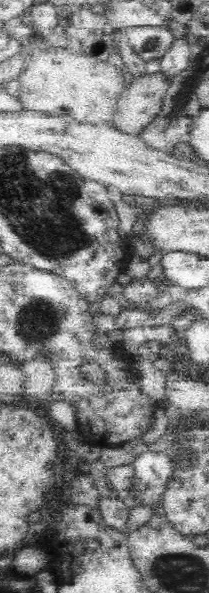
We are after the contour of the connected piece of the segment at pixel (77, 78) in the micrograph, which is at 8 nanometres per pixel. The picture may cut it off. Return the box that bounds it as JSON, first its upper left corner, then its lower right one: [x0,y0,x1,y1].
[18,47,128,125]

